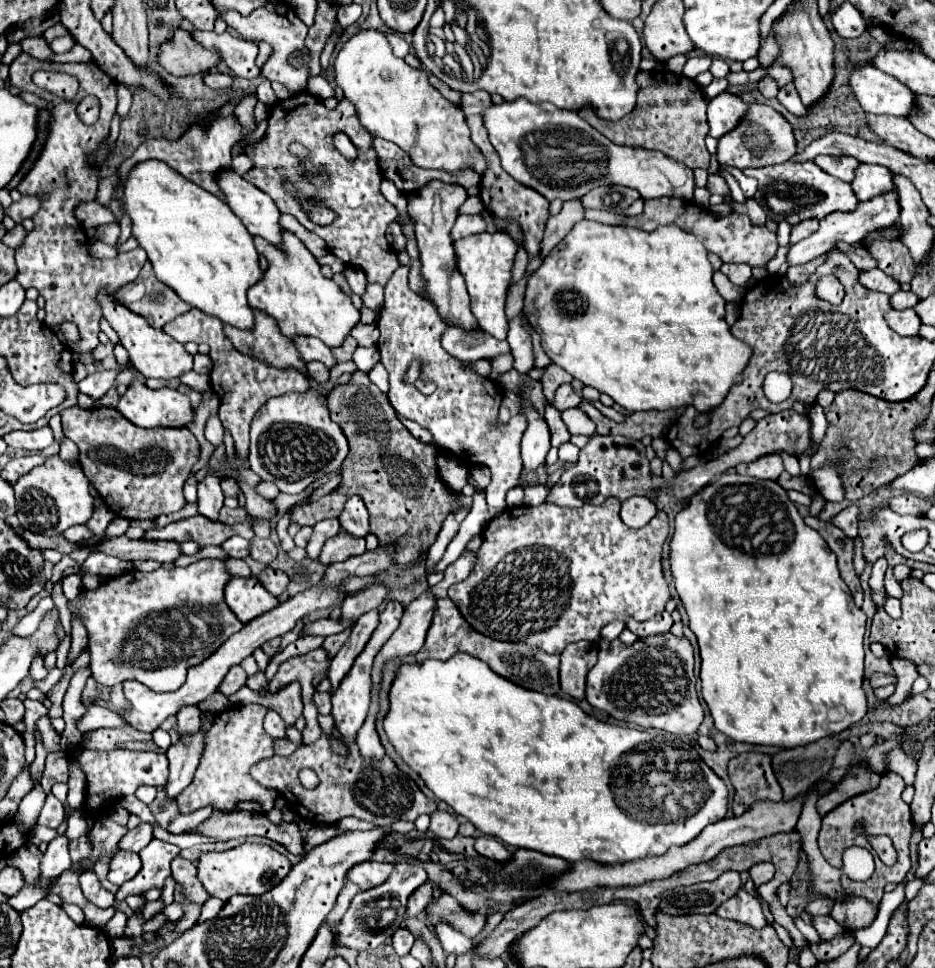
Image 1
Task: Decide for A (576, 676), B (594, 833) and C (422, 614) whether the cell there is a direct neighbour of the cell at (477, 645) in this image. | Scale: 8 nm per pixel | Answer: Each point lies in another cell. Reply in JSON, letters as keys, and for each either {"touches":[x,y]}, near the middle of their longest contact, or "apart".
{"A":{"touches":[558,672]},"B":{"touches":[490,669]},"C":{"touches":[431,621]}}

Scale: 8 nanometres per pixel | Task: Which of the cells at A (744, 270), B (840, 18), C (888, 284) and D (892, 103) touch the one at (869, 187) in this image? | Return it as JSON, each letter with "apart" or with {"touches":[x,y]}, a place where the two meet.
{"A":"apart","B":"apart","C":"apart","D":"apart"}

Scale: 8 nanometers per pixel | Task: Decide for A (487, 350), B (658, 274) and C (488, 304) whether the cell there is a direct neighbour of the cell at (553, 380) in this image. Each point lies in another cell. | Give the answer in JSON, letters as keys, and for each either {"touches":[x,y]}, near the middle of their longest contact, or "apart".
{"A":"apart","B":{"touches":[563,369]},"C":"apart"}

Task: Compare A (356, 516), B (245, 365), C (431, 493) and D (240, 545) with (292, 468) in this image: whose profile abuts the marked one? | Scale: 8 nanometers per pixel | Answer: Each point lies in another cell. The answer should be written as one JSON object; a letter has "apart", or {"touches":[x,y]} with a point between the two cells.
{"A":"apart","B":{"touches":[260,408]},"C":{"touches":[340,429]},"D":"apart"}

